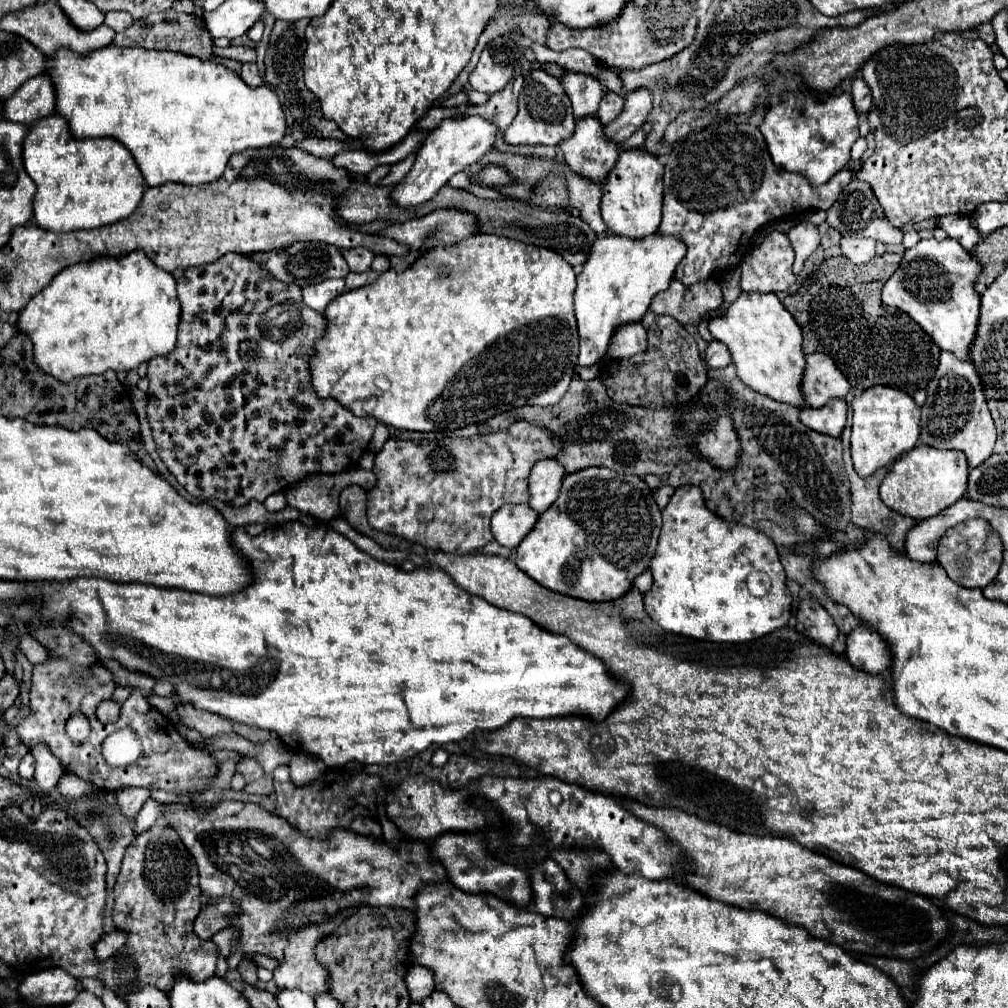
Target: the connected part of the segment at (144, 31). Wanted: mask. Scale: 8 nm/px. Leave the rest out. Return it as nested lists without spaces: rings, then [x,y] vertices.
[[[166,10],[160,14],[152,14],[148,18],[136,20],[130,28],[118,32],[114,36],[114,46],[140,46],[148,50],[172,50],[172,52],[182,52],[188,56],[196,56],[200,60],[210,60],[212,58],[212,36],[208,34],[204,20],[194,14],[182,14],[176,10]]]

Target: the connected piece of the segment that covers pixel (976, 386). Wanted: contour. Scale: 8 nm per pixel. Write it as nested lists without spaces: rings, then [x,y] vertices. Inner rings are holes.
[[[950,352],[940,354],[936,378],[928,384],[928,398],[922,406],[920,442],[940,450],[960,450],[968,458],[968,466],[976,468],[994,454],[996,426],[986,406],[984,390],[972,362],[958,360]]]

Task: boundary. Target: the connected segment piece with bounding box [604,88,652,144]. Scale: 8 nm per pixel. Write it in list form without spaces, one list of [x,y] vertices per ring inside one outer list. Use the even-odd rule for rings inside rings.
[[[644,88],[632,90],[626,96],[622,114],[616,120],[612,120],[610,124],[606,124],[604,132],[614,142],[622,144],[626,138],[630,138],[634,134],[634,130],[638,130],[648,120],[650,112],[652,112],[652,92],[644,90]]]

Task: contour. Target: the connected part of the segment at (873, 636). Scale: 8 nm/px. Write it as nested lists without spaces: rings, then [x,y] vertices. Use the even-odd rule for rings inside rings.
[[[866,624],[856,626],[850,634],[846,634],[846,654],[848,662],[856,670],[864,670],[870,674],[884,672],[890,666],[890,652],[882,638]]]

